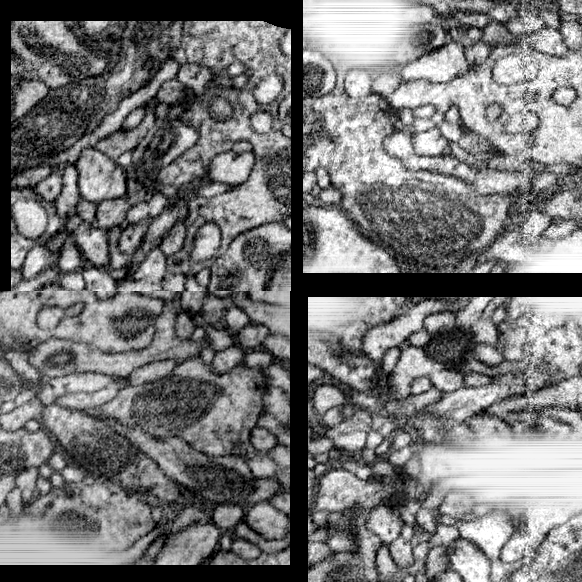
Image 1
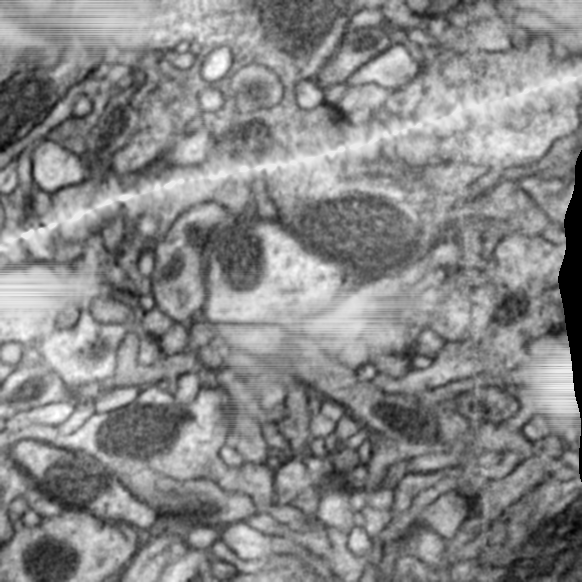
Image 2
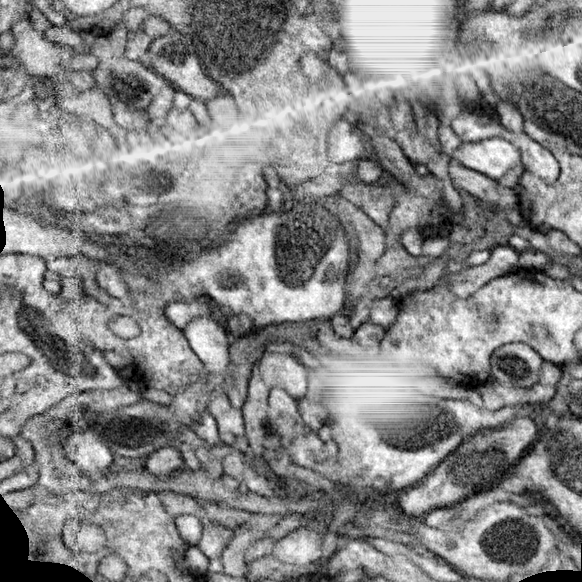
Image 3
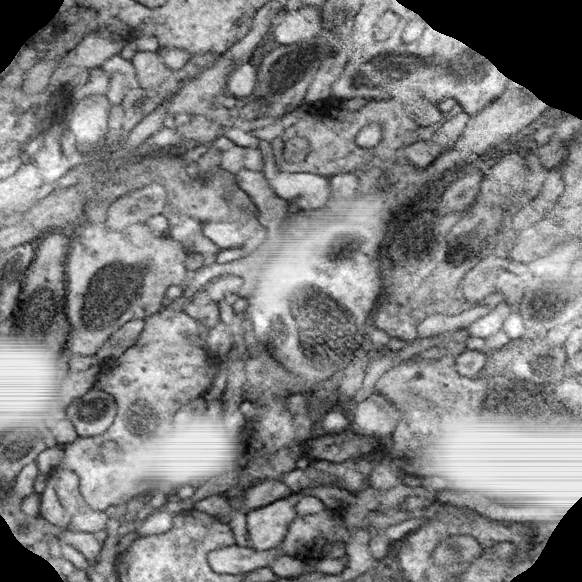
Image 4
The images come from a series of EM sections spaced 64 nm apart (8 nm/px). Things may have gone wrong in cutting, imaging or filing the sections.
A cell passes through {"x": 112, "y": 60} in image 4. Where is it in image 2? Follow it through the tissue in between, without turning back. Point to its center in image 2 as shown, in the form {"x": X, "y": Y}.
{"x": 181, "y": 442}

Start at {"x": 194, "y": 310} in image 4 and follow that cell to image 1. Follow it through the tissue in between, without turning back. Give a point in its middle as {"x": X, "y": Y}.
{"x": 212, "y": 308}

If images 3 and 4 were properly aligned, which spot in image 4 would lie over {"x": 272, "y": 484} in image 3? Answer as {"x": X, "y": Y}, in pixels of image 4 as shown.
{"x": 154, "y": 148}

